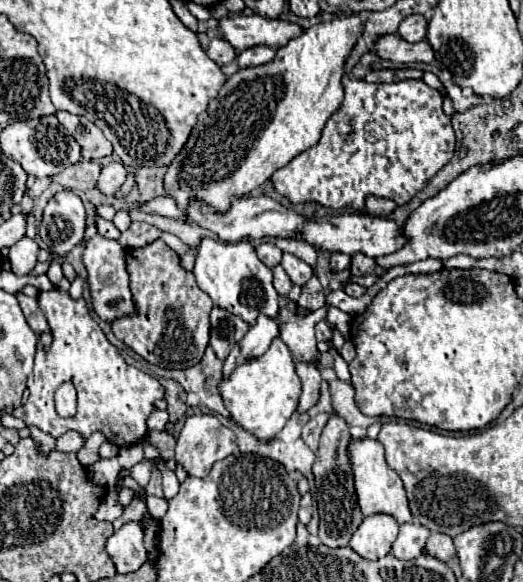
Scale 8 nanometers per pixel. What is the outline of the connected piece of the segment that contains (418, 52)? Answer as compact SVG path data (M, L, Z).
M396 34L380 38L378 46L376 46L376 54L380 58L384 58L384 60L404 62L404 64L410 64L410 62L426 62L426 64L430 64L434 60L434 50L426 40L410 44L410 42L402 40Z

